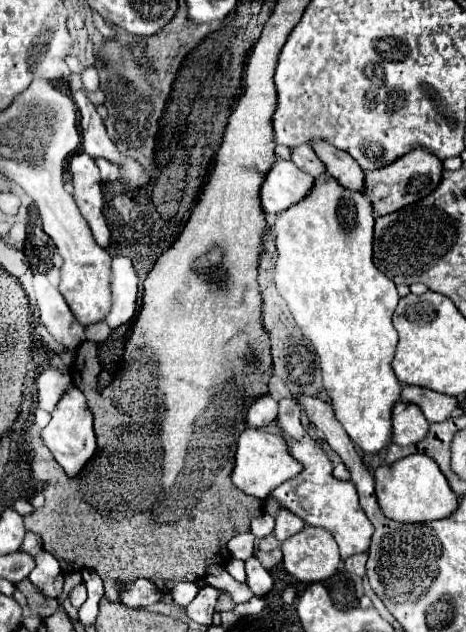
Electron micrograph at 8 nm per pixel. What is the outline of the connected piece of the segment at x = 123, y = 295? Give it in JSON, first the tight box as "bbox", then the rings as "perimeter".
{"bbox":[106,252,138,330],"perimeter":[[[116,252],[112,256],[112,308],[106,316],[106,324],[110,330],[132,320],[136,312],[136,296],[138,296],[138,274],[132,266],[130,258],[122,258]]]}

